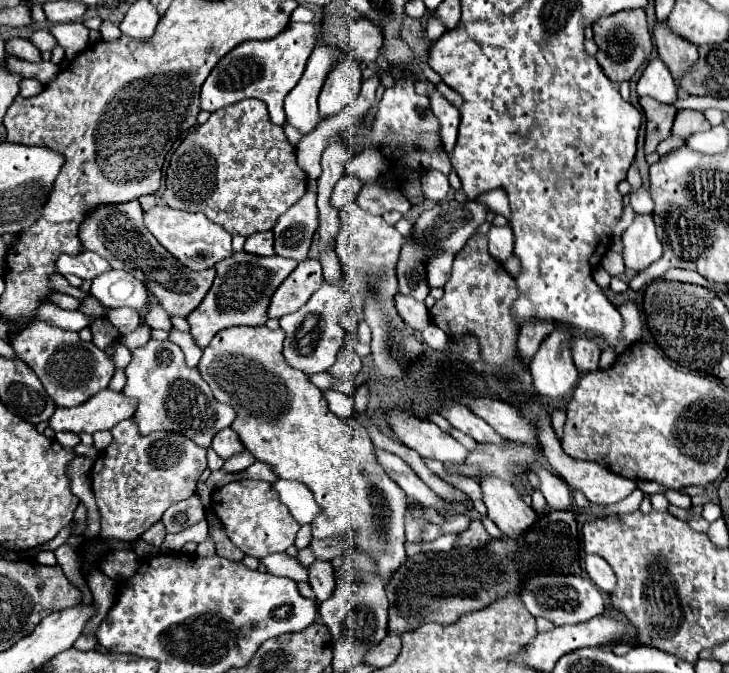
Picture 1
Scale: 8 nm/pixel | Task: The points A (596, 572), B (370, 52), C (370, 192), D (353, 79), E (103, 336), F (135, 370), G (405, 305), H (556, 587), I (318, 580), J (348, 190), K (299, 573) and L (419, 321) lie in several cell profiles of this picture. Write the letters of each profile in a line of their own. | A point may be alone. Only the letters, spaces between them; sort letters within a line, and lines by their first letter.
A
B
C
D
E
F
G L
H
I
J
K

